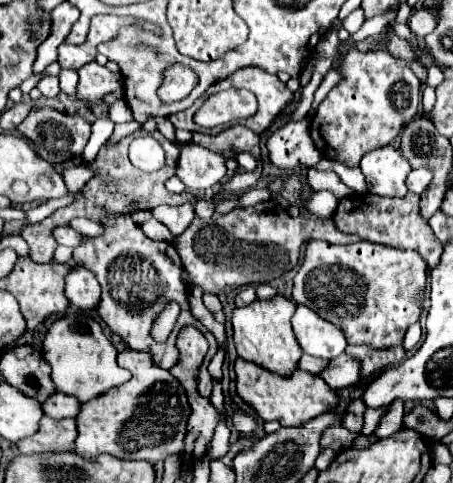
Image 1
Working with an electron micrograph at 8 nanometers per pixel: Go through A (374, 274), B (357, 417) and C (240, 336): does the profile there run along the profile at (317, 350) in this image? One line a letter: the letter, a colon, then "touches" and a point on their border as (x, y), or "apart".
A: touches (327, 321)
B: apart
C: touches (293, 331)

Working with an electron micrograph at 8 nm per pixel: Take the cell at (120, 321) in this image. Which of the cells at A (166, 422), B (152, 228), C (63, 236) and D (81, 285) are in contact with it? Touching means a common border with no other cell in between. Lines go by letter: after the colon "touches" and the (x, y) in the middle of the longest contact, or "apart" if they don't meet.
A: touches (152, 357)
B: touches (150, 237)
C: touches (81, 244)
D: touches (96, 280)

